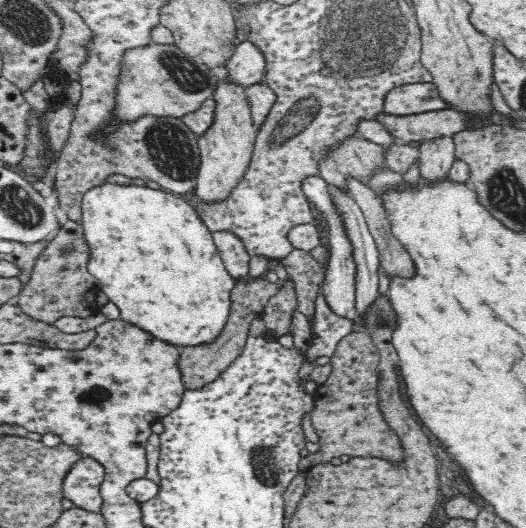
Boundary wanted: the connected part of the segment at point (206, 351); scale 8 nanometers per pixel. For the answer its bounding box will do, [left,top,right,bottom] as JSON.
[179,277,278,390]

